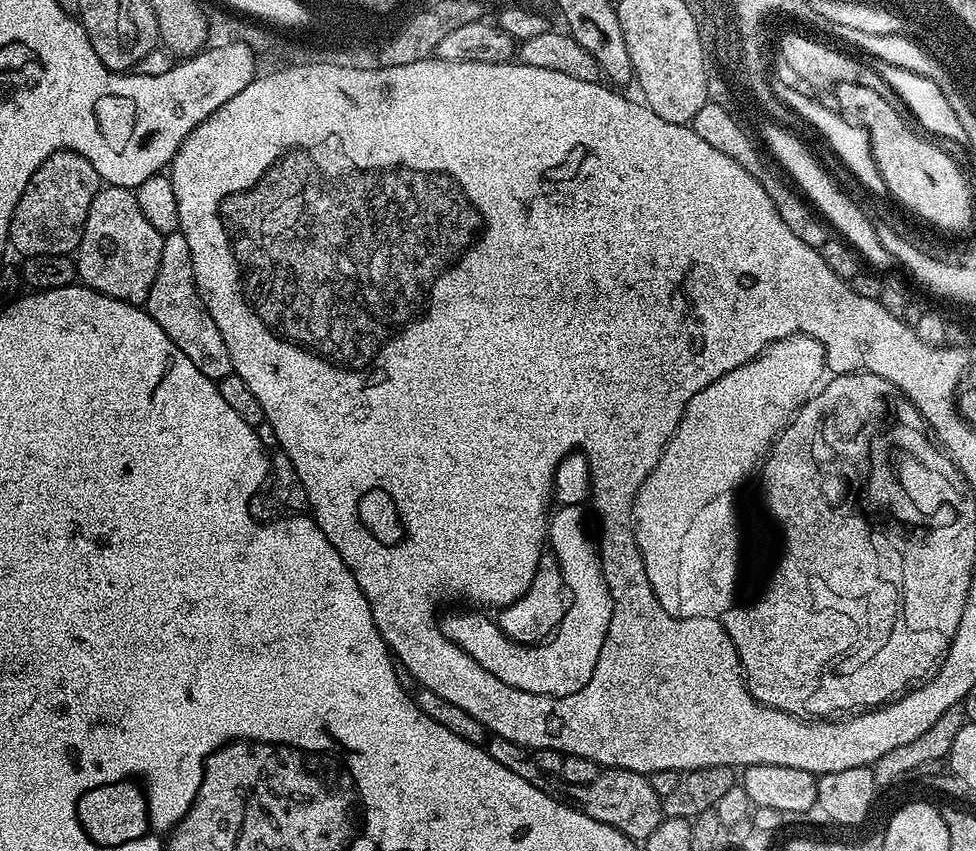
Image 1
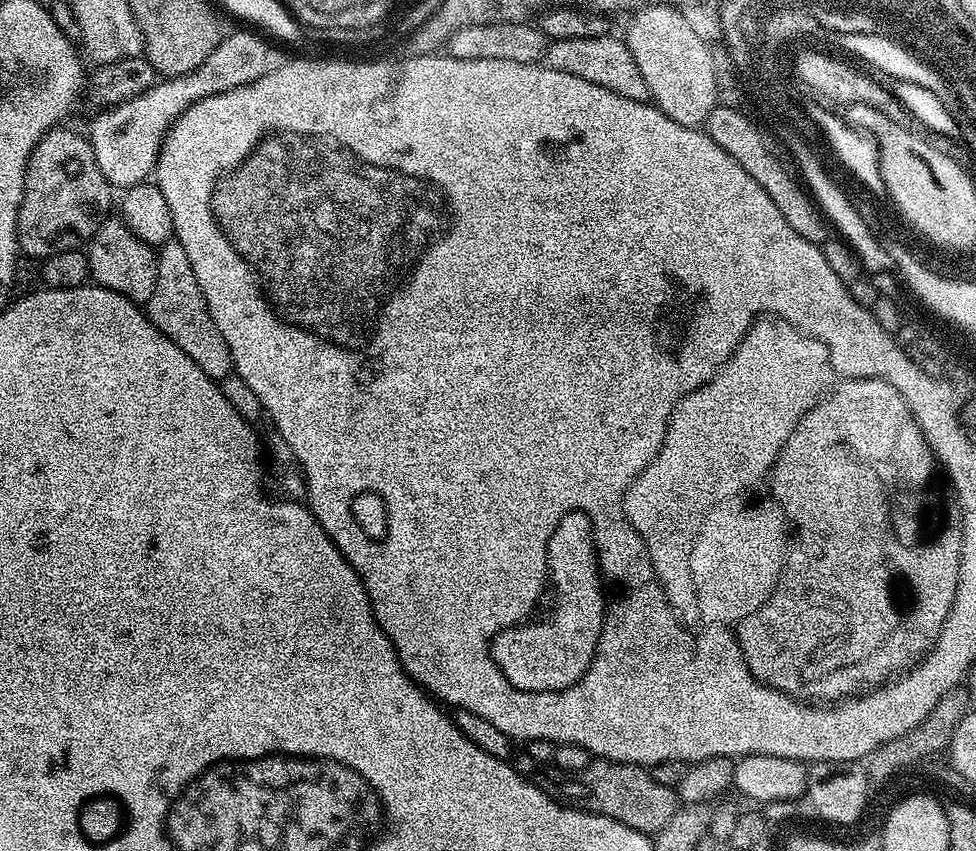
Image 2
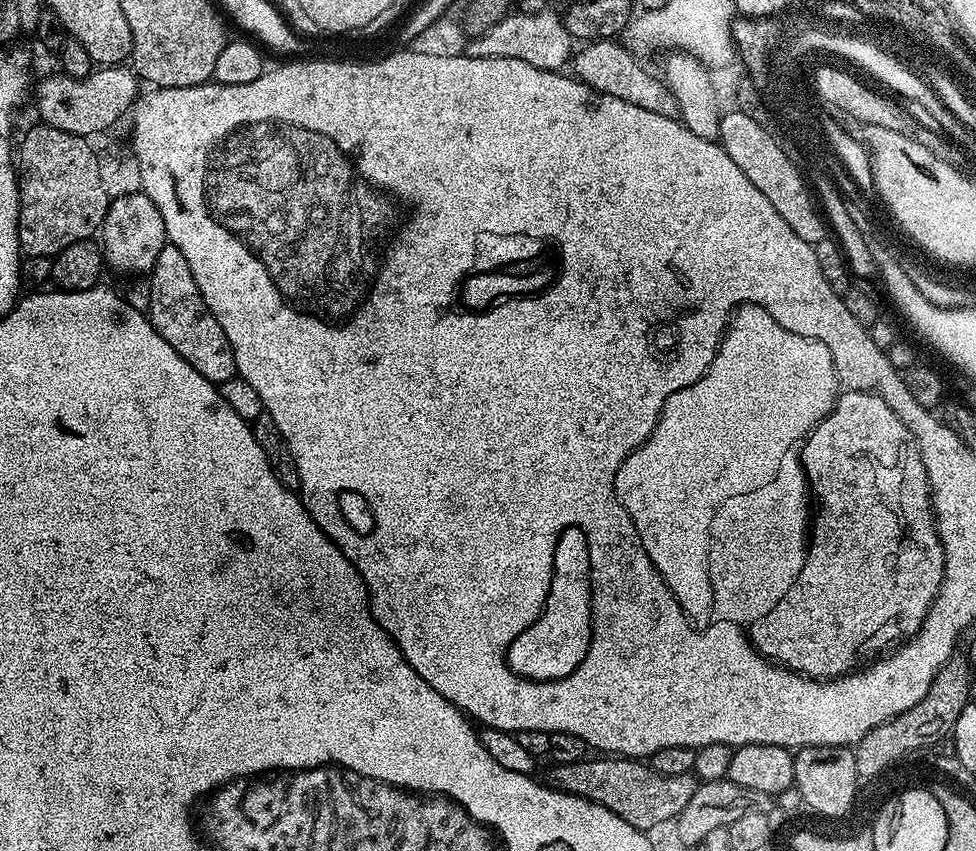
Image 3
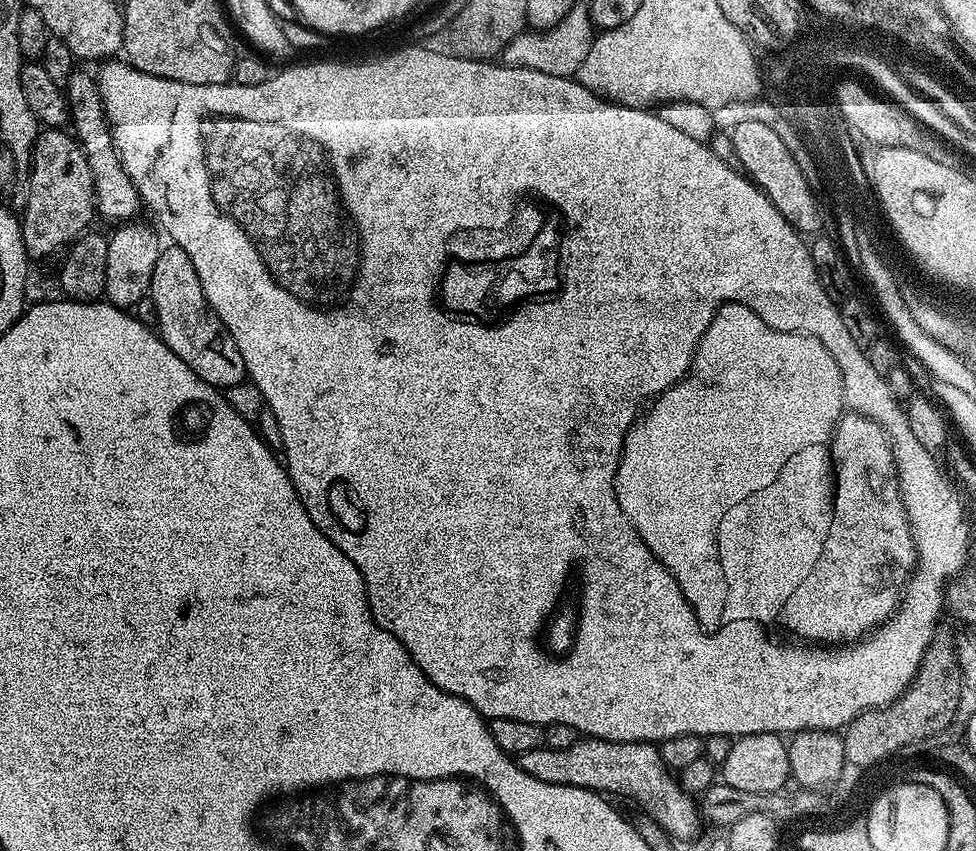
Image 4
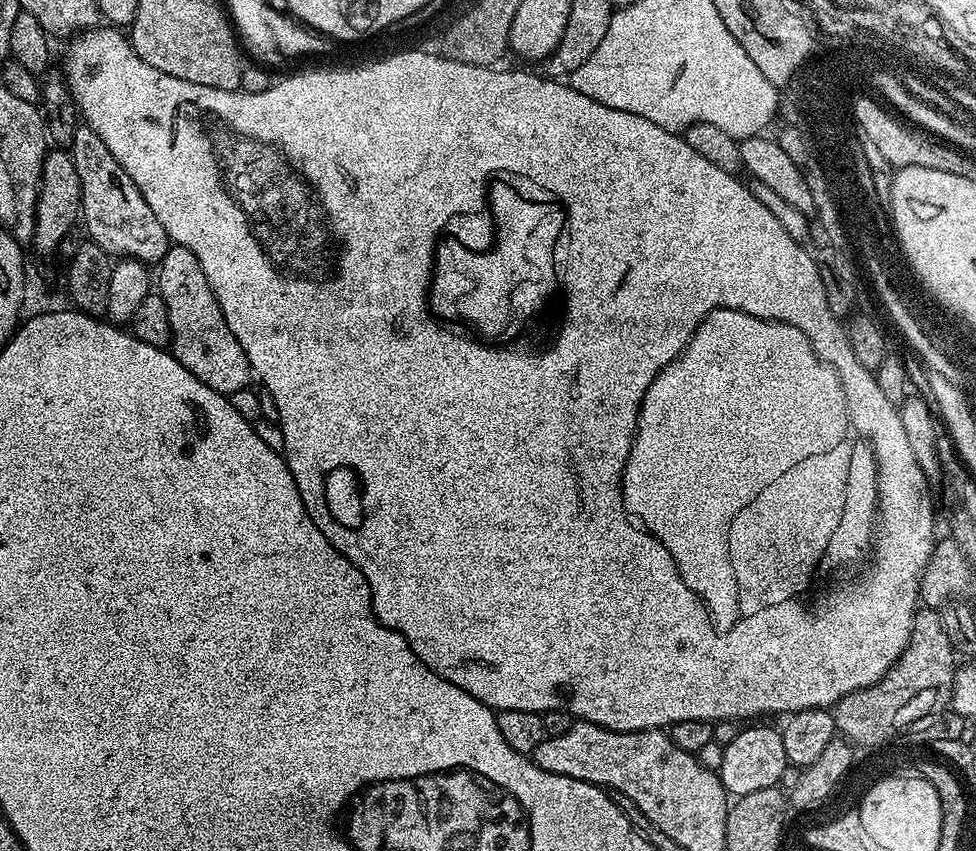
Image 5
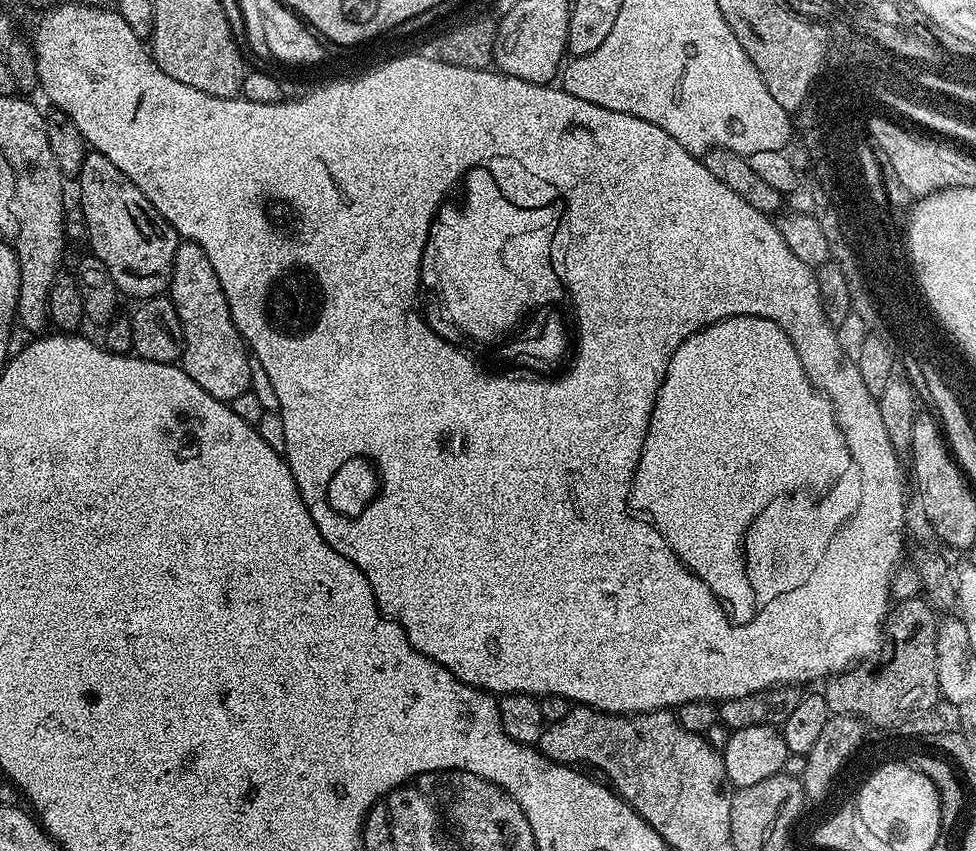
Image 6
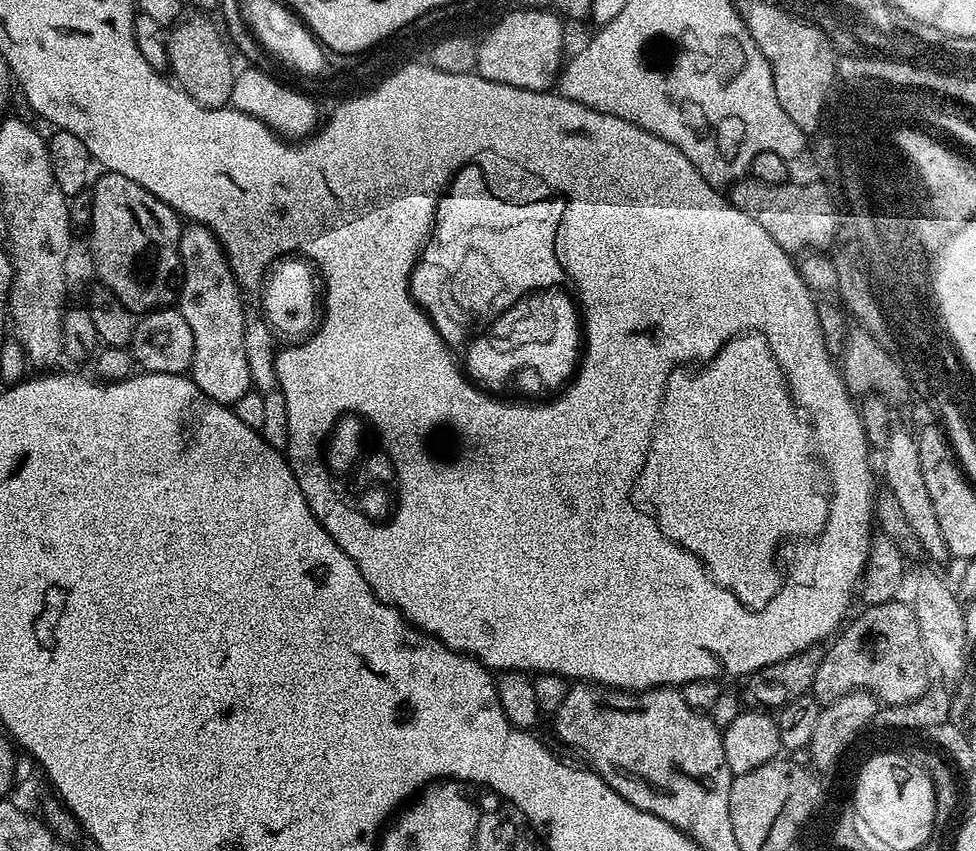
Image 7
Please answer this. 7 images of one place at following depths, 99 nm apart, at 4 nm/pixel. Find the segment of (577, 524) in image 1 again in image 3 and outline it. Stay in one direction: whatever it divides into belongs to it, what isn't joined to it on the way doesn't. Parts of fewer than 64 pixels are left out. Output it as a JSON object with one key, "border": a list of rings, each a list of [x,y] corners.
{"border":[[[567,528],[558,538],[558,546],[554,546],[554,558],[552,559],[552,590],[548,593],[548,601],[544,603],[544,610],[538,619],[529,628],[522,630],[514,642],[510,642],[508,647],[508,665],[514,674],[518,674],[522,680],[561,680],[570,675],[574,670],[578,670],[580,663],[586,658],[586,650],[590,650],[590,638],[592,637],[592,563],[588,553],[588,543],[586,534],[580,528]]]}

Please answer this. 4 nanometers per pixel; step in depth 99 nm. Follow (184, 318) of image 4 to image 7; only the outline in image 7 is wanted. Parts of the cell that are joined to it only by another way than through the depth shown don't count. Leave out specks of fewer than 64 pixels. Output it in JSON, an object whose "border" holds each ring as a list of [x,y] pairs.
{"border":[[[189,223],[180,234],[182,283],[178,307],[194,333],[194,362],[190,379],[214,402],[232,405],[252,387],[246,360],[244,323],[246,307],[240,297],[241,281],[230,270],[228,255],[206,226]]]}

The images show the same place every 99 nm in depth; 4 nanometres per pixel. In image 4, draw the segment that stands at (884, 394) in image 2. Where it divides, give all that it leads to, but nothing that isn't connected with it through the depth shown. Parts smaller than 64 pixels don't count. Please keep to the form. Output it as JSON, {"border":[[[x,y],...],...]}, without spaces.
{"border":[[[853,411],[841,415],[832,434],[830,459],[834,473],[830,534],[818,562],[814,562],[814,570],[810,570],[806,582],[786,598],[786,606],[782,606],[778,620],[792,635],[789,637],[797,641],[818,646],[843,646],[863,640],[900,607],[916,566],[916,543],[900,496],[900,477],[892,447],[886,433],[875,422]]]}

